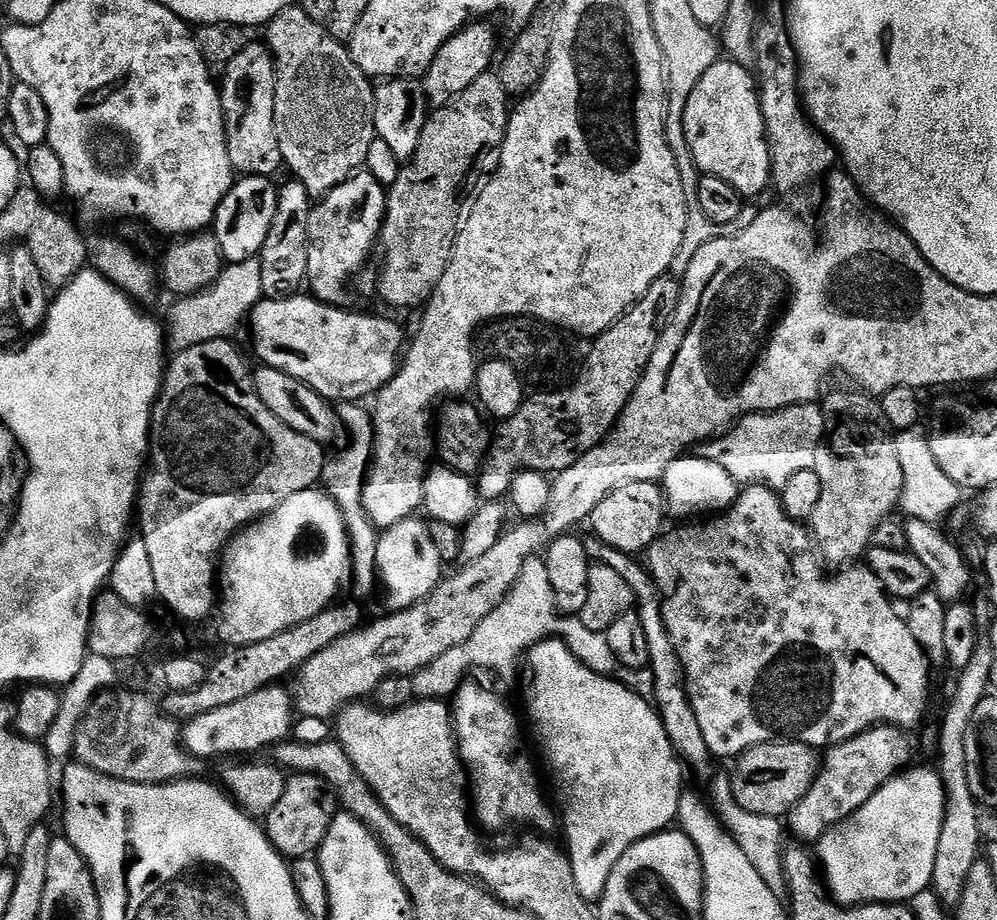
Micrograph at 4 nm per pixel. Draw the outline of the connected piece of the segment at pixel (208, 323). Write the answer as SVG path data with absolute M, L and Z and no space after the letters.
M252 257L242 262L229 263L216 283L197 295L181 297L173 301L170 322L166 334L166 346L171 353L188 350L203 342L231 339L234 332L251 315L252 308L263 299L259 280L259 259Z

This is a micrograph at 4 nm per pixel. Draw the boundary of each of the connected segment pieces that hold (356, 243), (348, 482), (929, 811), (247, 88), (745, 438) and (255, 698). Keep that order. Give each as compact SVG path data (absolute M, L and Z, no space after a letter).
M367 170L355 172L349 180L334 186L327 194L319 197L313 203L310 222L308 223L308 278L307 287L311 295L324 304L335 304L337 306L347 305L348 287L352 284L352 276L356 276L364 268L368 255L373 255L377 247L380 231L384 225L386 214L386 202L388 194L385 185L374 178Z
M344 402L338 408L340 422L345 433L352 437L348 445L337 454L336 457L325 459L324 475L322 477L322 488L331 500L338 506L338 510L344 519L344 525L348 531L348 545L352 555L352 567L354 569L354 581L362 591L368 592L372 587L377 587L378 573L376 563L378 562L378 542L380 532L372 519L364 513L362 506L362 490L364 489L364 478L368 465L372 462L372 445L376 443L374 431L374 420L368 412L356 402Z
M914 768L887 780L855 816L846 818L821 840L815 841L814 856L822 869L823 883L837 904L904 904L931 885L932 863L943 822L944 788L939 771Z
M249 42L223 69L220 104L223 106L224 129L233 169L244 176L275 177L284 159L274 130L274 94L276 66L272 53L263 43Z
M816 402L744 416L719 438L699 445L698 455L718 462L738 482L766 484L781 490L794 474L812 470L816 448L824 437L825 419L823 407Z
M273 686L271 688L263 688L258 690L258 694L250 694L250 698L241 698L239 702L234 702L230 706L218 706L218 710L210 710L206 714L201 716L196 716L194 719L187 721L182 728L182 743L185 750L191 754L191 756L196 757L198 760L203 760L205 762L211 762L215 756L236 756L232 758L240 758L243 752L256 752L259 748L265 748L265 750L271 749L273 746L287 741L289 739L288 731L292 728L292 716L294 717L294 696L291 691L288 692L284 689L284 686Z

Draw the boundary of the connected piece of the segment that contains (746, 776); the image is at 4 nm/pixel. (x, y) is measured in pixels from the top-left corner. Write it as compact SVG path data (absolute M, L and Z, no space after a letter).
M775 740L748 748L735 761L736 769L730 772L733 800L750 814L787 817L810 790L821 763L817 749L793 740Z

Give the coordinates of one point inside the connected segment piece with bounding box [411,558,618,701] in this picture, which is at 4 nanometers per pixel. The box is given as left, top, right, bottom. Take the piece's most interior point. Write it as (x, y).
(528, 615)

